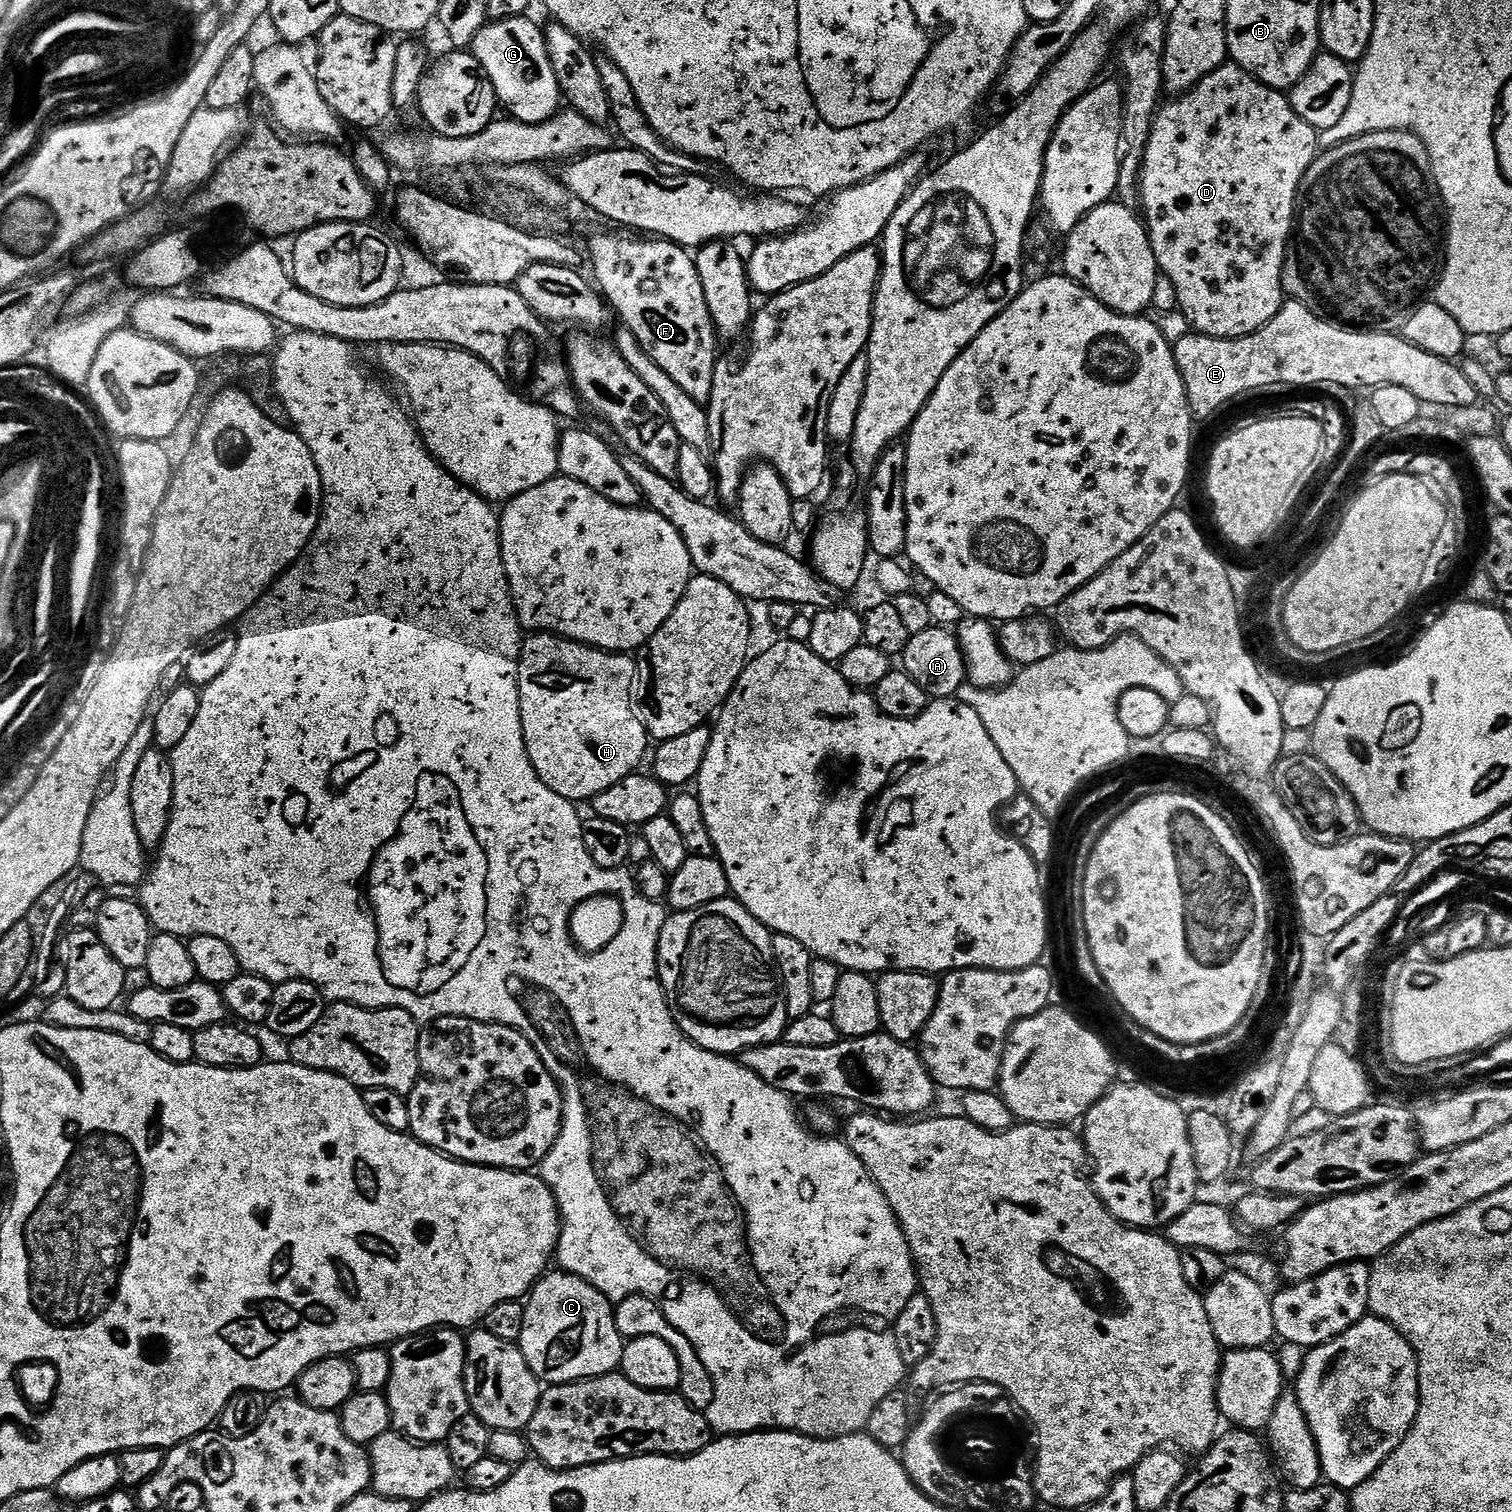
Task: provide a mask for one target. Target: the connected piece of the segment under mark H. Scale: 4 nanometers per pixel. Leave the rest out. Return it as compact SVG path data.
M537 632L529 635L520 645L520 717L522 718L522 730L524 741L530 762L534 770L540 775L540 780L550 786L562 798L573 802L591 802L602 790L610 790L618 782L633 775L644 756L644 751L650 745L650 737L647 728L644 727L643 719L636 717L636 708L632 705L632 683L638 680L638 664L631 655L619 652L605 652L602 648L589 648L587 644L580 644L577 640L568 640L564 636L554 636L550 632Z

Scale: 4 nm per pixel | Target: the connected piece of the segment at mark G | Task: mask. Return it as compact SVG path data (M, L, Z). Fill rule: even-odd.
M522 15L509 20L492 20L474 38L470 51L493 83L496 99L505 108L504 112L513 120L538 124L561 111L562 97L558 78L554 78L554 66L550 66L544 28L528 19L527 15Z

